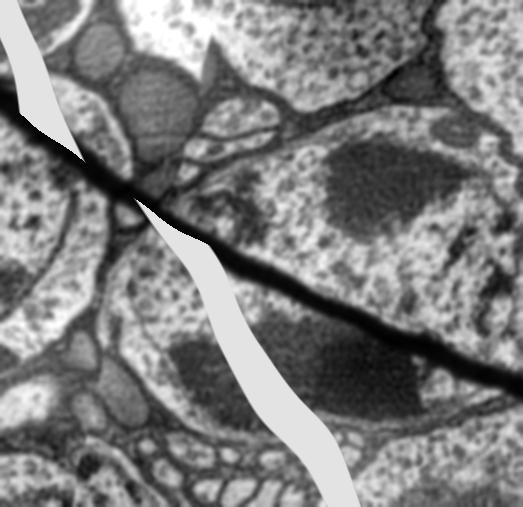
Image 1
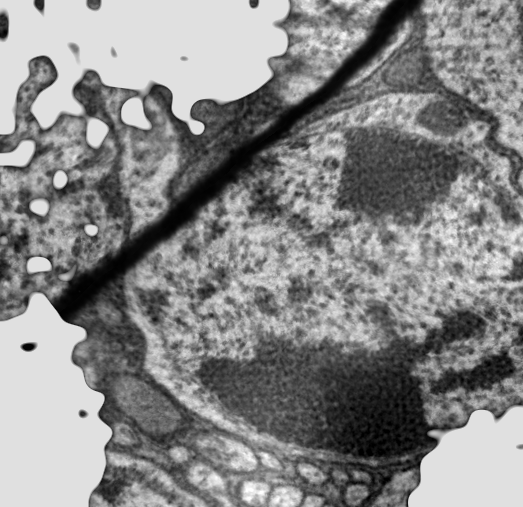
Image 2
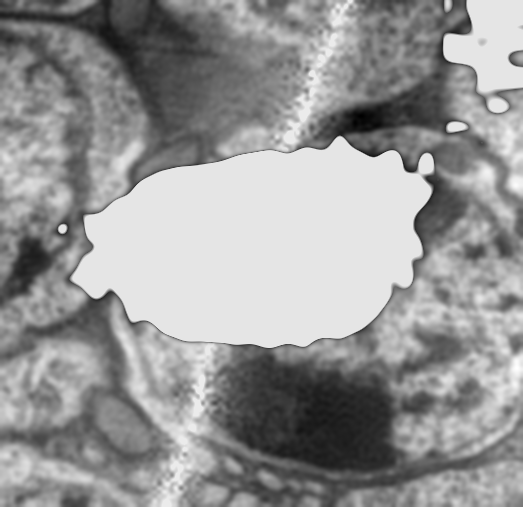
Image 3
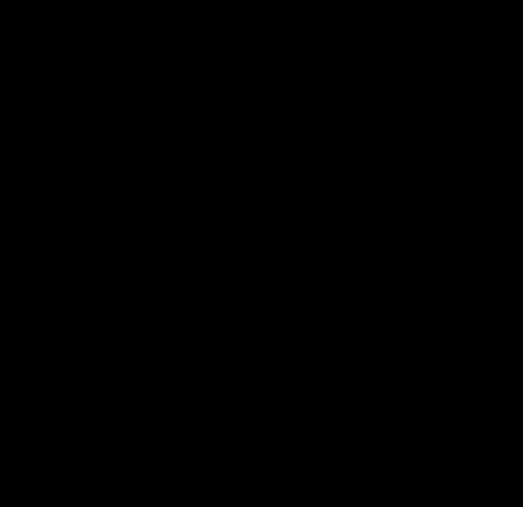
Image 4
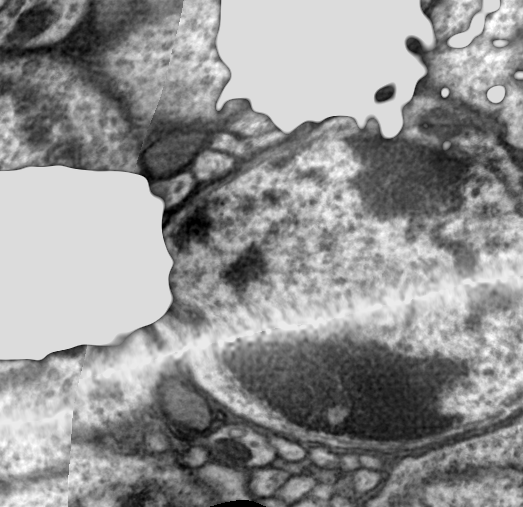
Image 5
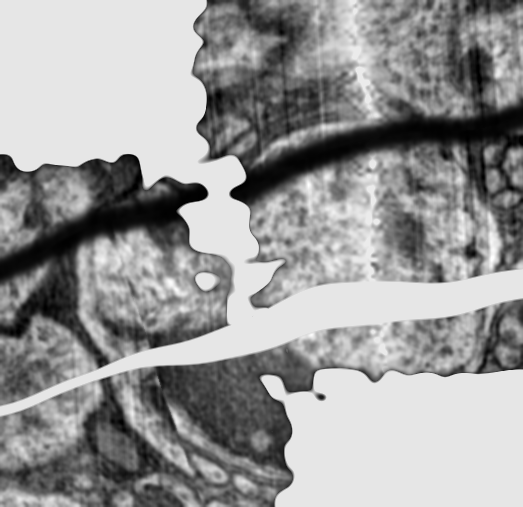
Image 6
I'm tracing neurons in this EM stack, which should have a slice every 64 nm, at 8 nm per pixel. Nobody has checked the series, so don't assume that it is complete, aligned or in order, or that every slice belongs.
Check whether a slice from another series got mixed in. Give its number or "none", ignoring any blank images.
none

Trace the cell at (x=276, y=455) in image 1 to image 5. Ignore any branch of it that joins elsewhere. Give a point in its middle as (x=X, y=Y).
(x=321, y=456)

